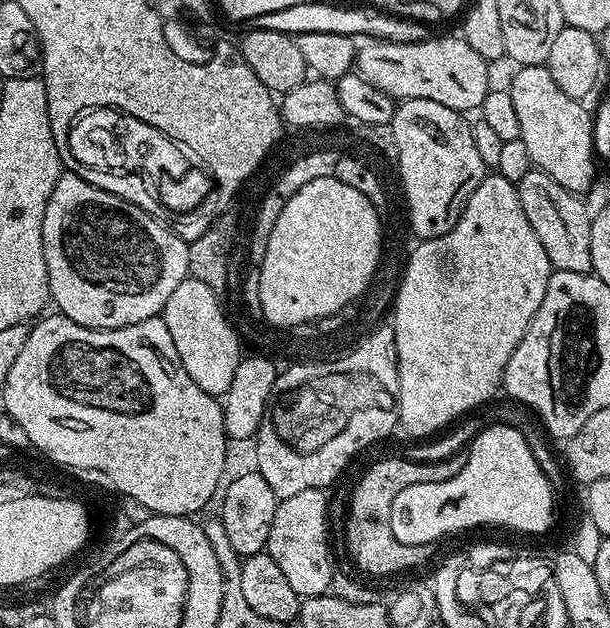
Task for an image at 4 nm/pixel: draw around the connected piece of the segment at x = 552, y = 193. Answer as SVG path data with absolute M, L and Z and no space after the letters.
M533 167L528 173L515 182L519 203L523 203L523 215L527 215L527 223L531 223L531 231L539 235L539 243L547 251L547 259L553 269L563 271L590 272L591 263L591 227L593 218L591 209L584 205L578 194L567 191L551 175L542 169Z

